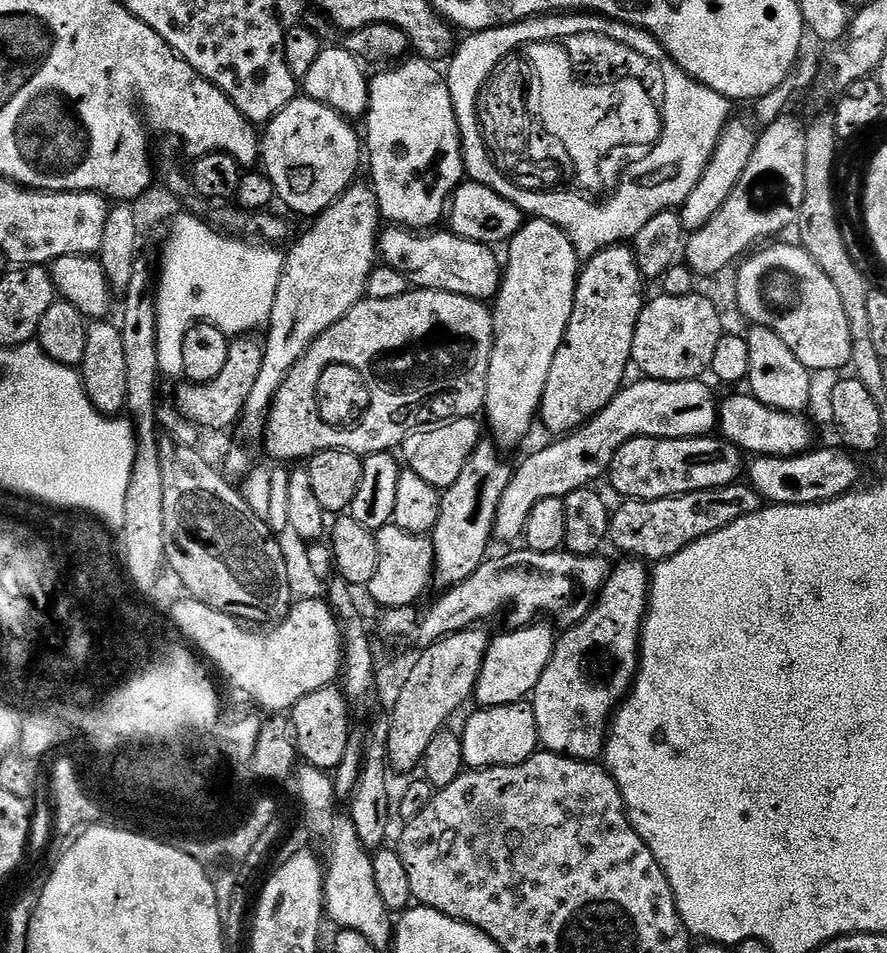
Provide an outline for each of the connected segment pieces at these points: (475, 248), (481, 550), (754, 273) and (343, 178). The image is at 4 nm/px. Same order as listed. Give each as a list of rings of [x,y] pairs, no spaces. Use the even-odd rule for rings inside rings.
[[[388,226],[380,233],[378,256],[387,267],[398,270],[413,289],[462,294],[475,300],[491,301],[500,291],[502,260],[487,244],[470,242],[450,230],[409,230]]]
[[[481,439],[479,446],[470,454],[470,462],[462,466],[458,482],[443,489],[442,510],[438,522],[430,533],[434,550],[434,584],[437,589],[447,590],[455,584],[466,582],[478,566],[489,559],[488,543],[493,543],[492,526],[496,521],[498,502],[510,482],[514,468],[503,460],[501,449],[491,439]]]
[[[780,242],[753,251],[739,265],[736,304],[741,314],[749,320],[749,325],[769,328],[778,334],[794,358],[813,373],[847,369],[852,362],[850,322],[846,322],[846,310],[838,289],[799,243],[776,243]]]
[[[297,98],[288,103],[282,110],[278,110],[278,114],[268,121],[262,132],[262,170],[270,178],[270,182],[274,186],[279,203],[284,203],[286,207],[293,208],[300,216],[309,216],[315,218],[320,213],[325,212],[328,207],[337,200],[347,188],[357,179],[356,171],[362,168],[362,140],[356,137],[356,132],[351,128],[349,117],[340,115],[330,106],[326,106],[317,100],[309,100],[307,98]]]

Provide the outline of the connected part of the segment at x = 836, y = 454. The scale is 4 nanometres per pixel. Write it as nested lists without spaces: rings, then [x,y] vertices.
[[[820,448],[803,452],[801,456],[758,456],[747,465],[746,480],[760,495],[761,501],[777,504],[824,504],[847,496],[857,487],[860,468],[847,451]]]

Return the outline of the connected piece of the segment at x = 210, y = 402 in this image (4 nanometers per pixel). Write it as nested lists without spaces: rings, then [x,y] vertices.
[[[236,338],[229,343],[226,354],[226,366],[222,366],[222,374],[205,384],[191,382],[181,383],[176,392],[176,404],[180,412],[192,424],[200,428],[209,428],[212,432],[220,432],[237,423],[244,414],[246,398],[250,398],[250,390],[254,390],[254,382],[258,378],[258,370],[262,370],[264,346],[256,338]]]

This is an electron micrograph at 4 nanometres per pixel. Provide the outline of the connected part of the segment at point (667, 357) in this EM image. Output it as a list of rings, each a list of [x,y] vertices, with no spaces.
[[[663,294],[645,303],[634,330],[631,363],[653,380],[699,380],[712,367],[714,350],[726,335],[720,312],[701,294],[674,298]]]

